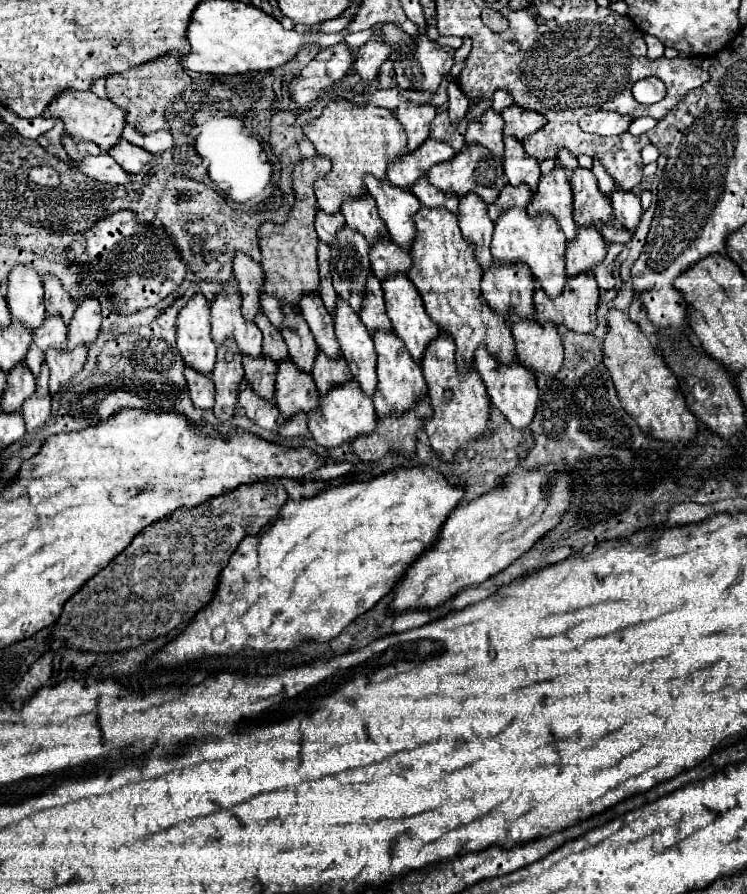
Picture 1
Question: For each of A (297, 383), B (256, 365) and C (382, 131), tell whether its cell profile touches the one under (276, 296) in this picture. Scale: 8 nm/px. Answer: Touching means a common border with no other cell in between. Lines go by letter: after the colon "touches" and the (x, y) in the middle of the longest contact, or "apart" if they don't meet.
A: apart
B: apart
C: touches (322, 177)

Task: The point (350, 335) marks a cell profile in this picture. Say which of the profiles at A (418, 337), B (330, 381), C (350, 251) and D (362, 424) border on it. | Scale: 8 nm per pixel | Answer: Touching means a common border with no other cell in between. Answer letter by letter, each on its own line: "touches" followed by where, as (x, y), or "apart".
A: apart
B: touches (348, 366)
C: touches (349, 305)
D: touches (360, 389)

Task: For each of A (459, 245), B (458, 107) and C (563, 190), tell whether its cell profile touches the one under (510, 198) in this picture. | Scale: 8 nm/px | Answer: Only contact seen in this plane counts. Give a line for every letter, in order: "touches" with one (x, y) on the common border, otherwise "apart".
A: apart
B: apart
C: touches (530, 201)

